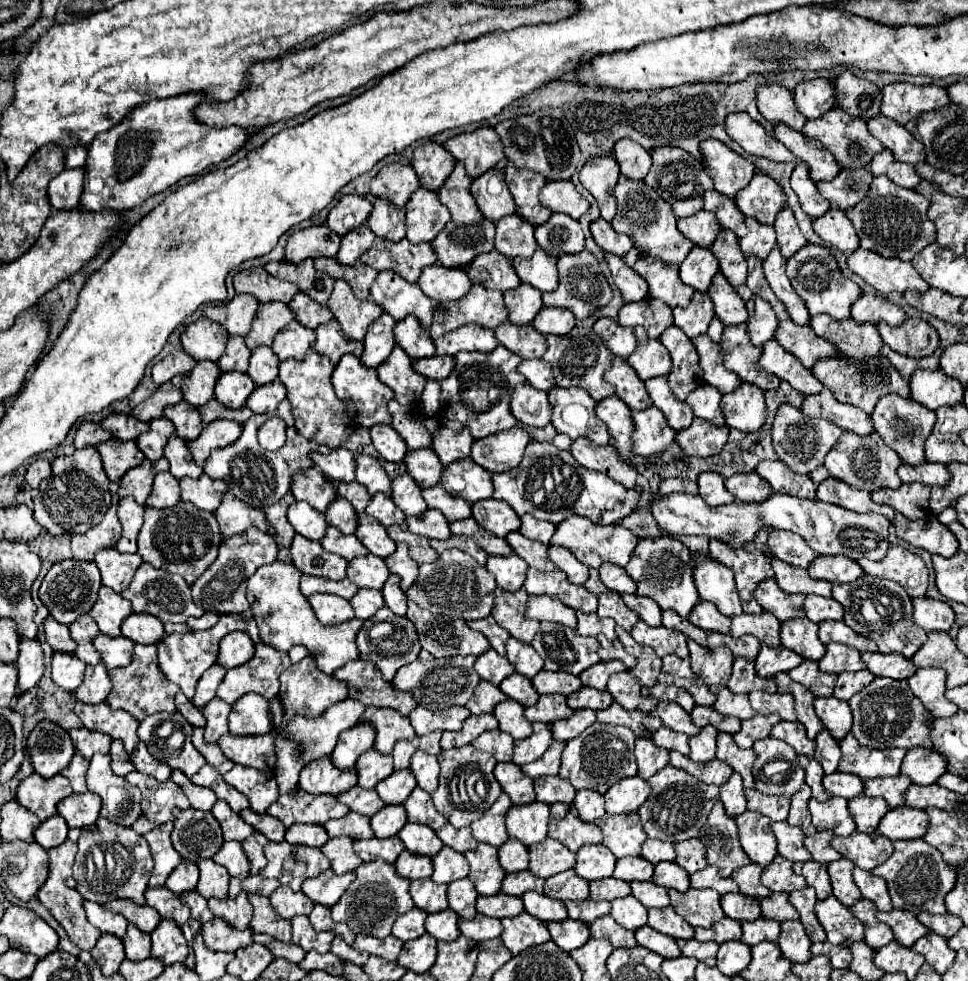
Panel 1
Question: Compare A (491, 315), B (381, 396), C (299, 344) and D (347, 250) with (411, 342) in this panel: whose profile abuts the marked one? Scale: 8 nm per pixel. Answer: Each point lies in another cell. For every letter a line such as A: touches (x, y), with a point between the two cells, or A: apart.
A: touches (429, 335)
B: apart
C: apart
D: apart

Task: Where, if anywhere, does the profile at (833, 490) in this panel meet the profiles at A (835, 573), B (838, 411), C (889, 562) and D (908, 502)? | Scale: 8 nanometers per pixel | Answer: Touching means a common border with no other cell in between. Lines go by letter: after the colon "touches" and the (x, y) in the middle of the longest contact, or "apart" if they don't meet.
A: apart
B: apart
C: apart
D: touches (882, 504)

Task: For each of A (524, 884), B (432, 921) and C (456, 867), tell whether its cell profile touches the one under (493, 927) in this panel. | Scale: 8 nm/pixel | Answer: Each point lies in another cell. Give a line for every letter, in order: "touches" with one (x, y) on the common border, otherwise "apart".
A: apart
B: touches (458, 927)
C: apart

